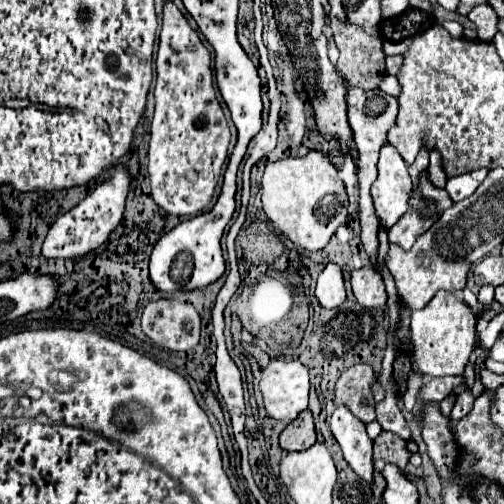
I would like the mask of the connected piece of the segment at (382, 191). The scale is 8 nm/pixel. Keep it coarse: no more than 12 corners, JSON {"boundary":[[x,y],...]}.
{"boundary":[[384,144],[370,190],[380,228],[404,216],[412,180],[394,146]]}

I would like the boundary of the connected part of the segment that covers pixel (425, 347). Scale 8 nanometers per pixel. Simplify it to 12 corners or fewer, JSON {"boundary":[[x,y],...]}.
{"boundary":[[438,292],[412,312],[412,362],[460,376],[476,346],[476,316]]}

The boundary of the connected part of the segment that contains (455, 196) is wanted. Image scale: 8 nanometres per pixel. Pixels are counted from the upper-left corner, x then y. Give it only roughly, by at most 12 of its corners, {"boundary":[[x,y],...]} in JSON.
{"boundary":[[486,168],[446,182],[452,202],[468,198],[486,178]]}

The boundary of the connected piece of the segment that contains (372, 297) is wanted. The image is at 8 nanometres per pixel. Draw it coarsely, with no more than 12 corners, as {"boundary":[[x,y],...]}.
{"boundary":[[370,266],[350,272],[354,298],[364,308],[384,308],[382,274]]}

